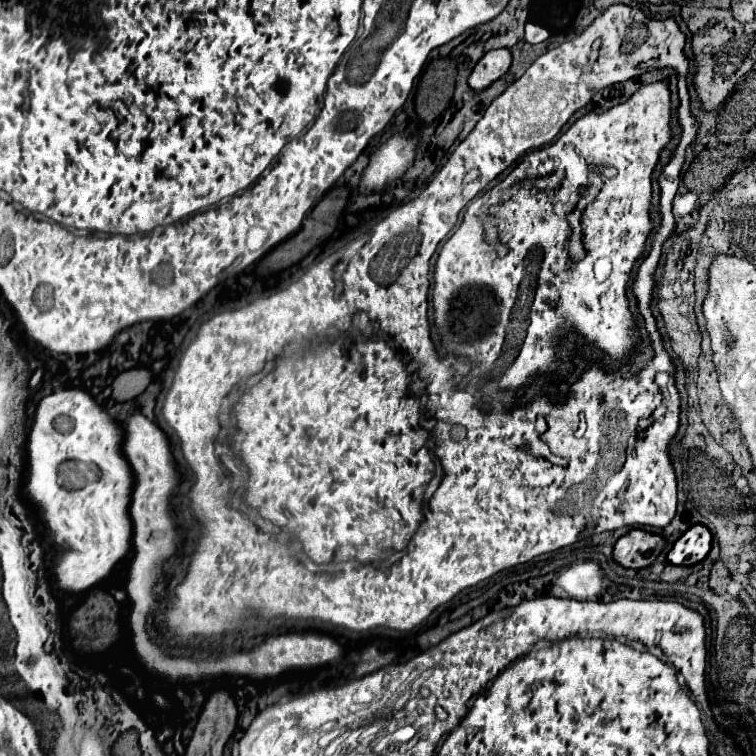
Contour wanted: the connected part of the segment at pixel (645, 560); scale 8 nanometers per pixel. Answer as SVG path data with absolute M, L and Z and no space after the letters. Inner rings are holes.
M632 529L616 541L612 555L614 561L626 569L642 569L652 565L652 561L660 555L664 545L664 537L652 535L642 529Z

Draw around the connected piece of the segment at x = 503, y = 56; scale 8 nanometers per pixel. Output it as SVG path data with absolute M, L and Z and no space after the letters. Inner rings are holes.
M492 49L488 51L472 69L468 77L468 85L474 91L482 91L488 85L492 85L496 79L500 79L512 63L512 55L508 49Z

